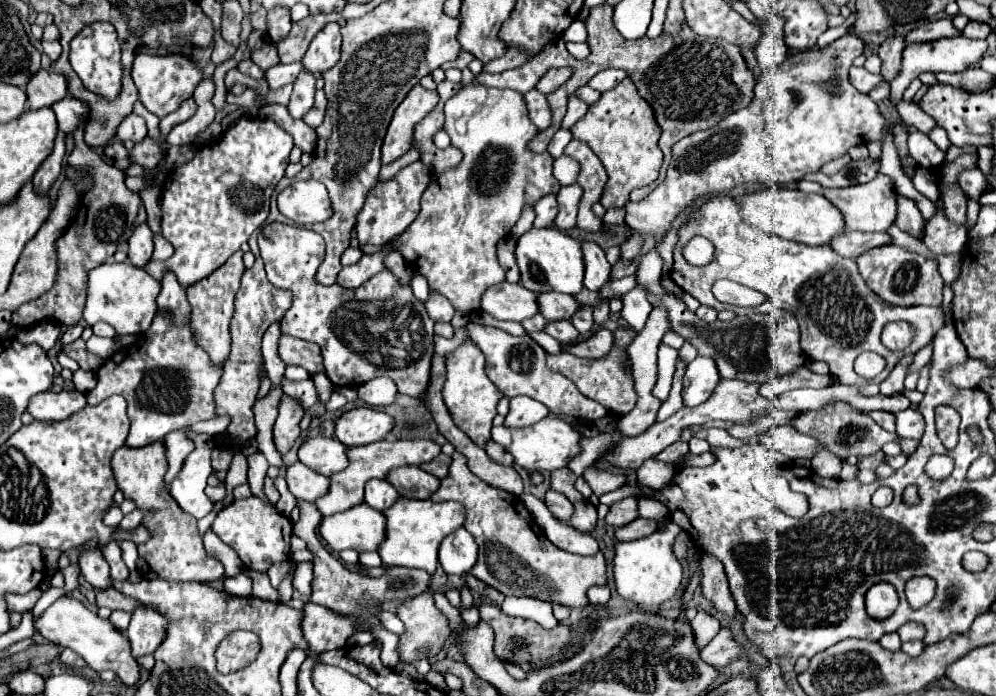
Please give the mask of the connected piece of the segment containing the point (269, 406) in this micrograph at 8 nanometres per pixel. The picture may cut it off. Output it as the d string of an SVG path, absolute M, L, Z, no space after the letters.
M272 383L270 393L264 399L256 400L252 411L254 411L254 421L256 421L256 443L258 449L264 453L264 457L268 459L270 465L282 467L280 463L280 453L276 451L274 443L272 443L272 425L276 421L276 401L280 399L282 391L278 389L278 383Z

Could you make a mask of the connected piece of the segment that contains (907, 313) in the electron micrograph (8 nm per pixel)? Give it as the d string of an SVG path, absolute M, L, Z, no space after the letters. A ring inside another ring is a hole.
M718 195L708 199L700 209L694 209L686 221L678 229L678 243L674 247L674 267L672 279L698 299L702 305L708 305L716 311L742 311L746 307L724 305L714 299L710 287L718 279L732 279L740 285L748 285L764 295L764 303L748 309L750 313L768 313L768 309L790 309L802 331L800 347L806 357L814 361L826 361L830 365L830 373L840 379L842 385L866 385L868 381L856 375L854 359L864 351L876 351L886 359L884 371L870 379L870 383L880 383L888 377L894 365L908 353L920 351L934 335L938 325L942 323L940 307L894 307L884 299L874 295L870 287L864 287L864 279L858 273L856 261L848 257L840 257L832 251L830 245L804 245L796 241L786 241L774 235L766 235L760 229L754 229L744 223L740 217L740 207L732 197ZM696 235L708 237L714 243L716 257L706 267L690 267L682 257L682 247ZM828 273L828 287L822 287L822 277ZM890 321L906 321L914 327L914 337L908 349L890 351L882 345L880 333Z

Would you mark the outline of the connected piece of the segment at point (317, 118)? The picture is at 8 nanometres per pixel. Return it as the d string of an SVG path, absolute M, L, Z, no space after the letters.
M316 91L316 101L314 101L314 107L312 111L308 111L308 115L304 117L304 123L310 125L312 129L316 129L322 121L324 121L324 113L326 113L326 95L324 91Z

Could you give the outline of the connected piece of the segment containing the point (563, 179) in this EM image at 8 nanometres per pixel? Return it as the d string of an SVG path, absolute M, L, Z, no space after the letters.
M562 155L560 159L554 161L554 177L560 181L560 185L570 185L576 181L576 175L578 175L578 163L566 155Z

